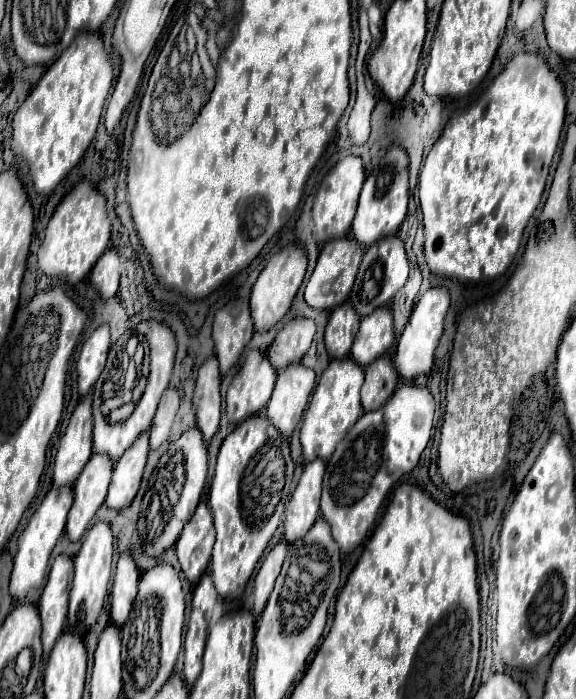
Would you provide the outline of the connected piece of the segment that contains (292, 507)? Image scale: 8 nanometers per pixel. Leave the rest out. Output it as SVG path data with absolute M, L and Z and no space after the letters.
M316 458L304 466L304 472L298 480L298 486L290 500L286 502L286 520L284 520L284 538L286 542L294 542L302 538L318 516L320 490L324 478L324 460Z

